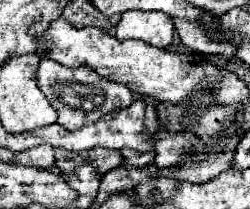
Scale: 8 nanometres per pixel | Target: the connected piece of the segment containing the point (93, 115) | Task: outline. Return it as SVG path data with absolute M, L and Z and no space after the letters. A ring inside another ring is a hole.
M41 59L37 69L37 85L59 113L57 123L61 123L69 131L93 125L107 113L115 109L125 109L133 103L133 93L125 85L119 85L115 81L111 83L105 77L99 77L93 69L87 69L87 65L81 65L79 69L67 69L51 59Z

